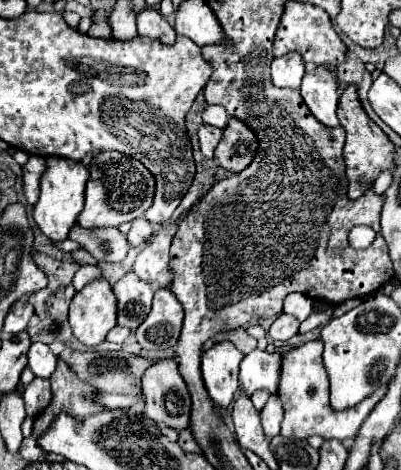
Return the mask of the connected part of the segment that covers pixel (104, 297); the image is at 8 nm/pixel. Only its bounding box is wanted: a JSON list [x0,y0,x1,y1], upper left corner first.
[69,277,117,347]

